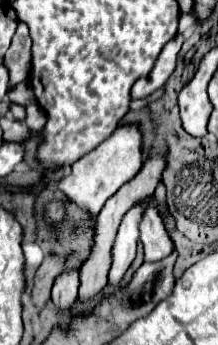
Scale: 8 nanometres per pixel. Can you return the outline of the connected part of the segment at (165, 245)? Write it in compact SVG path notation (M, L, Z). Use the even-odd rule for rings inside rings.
M149 196L143 202L143 212L141 212L141 222L139 222L139 230L141 230L141 242L145 246L145 260L155 262L155 260L163 260L165 256L171 254L173 250L173 242L169 240L165 228L163 228L163 220L159 216L157 206L153 204L153 196Z

